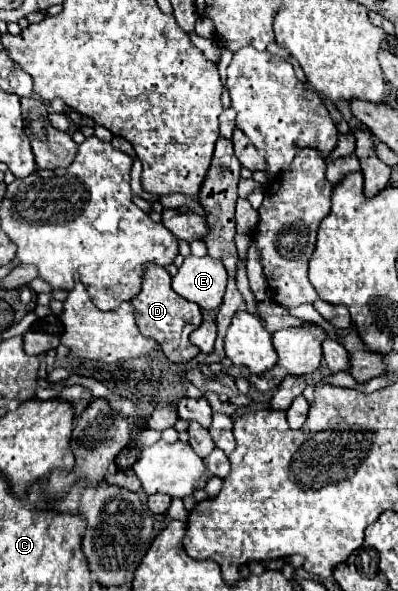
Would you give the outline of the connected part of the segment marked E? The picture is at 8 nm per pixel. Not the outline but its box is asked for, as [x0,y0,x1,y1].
[173,256,227,310]

